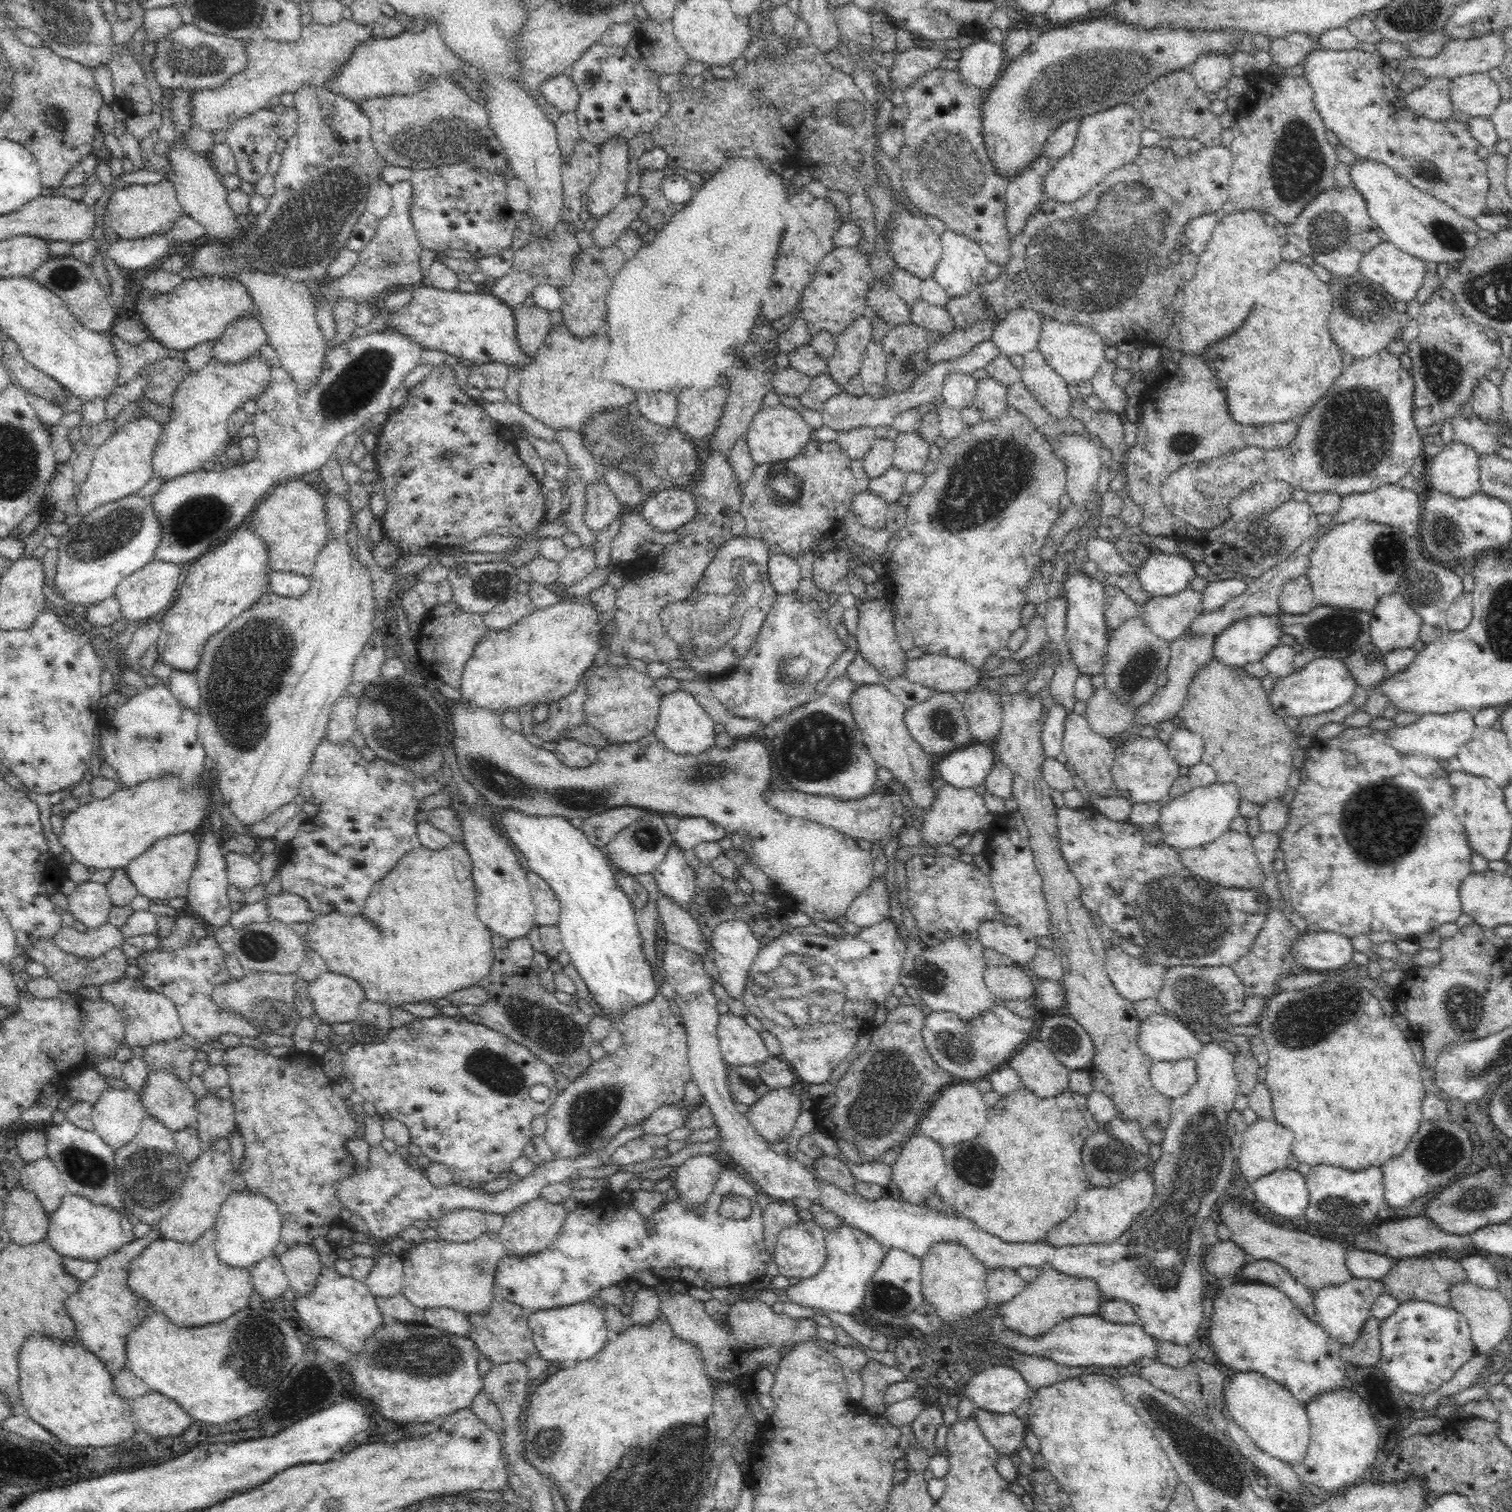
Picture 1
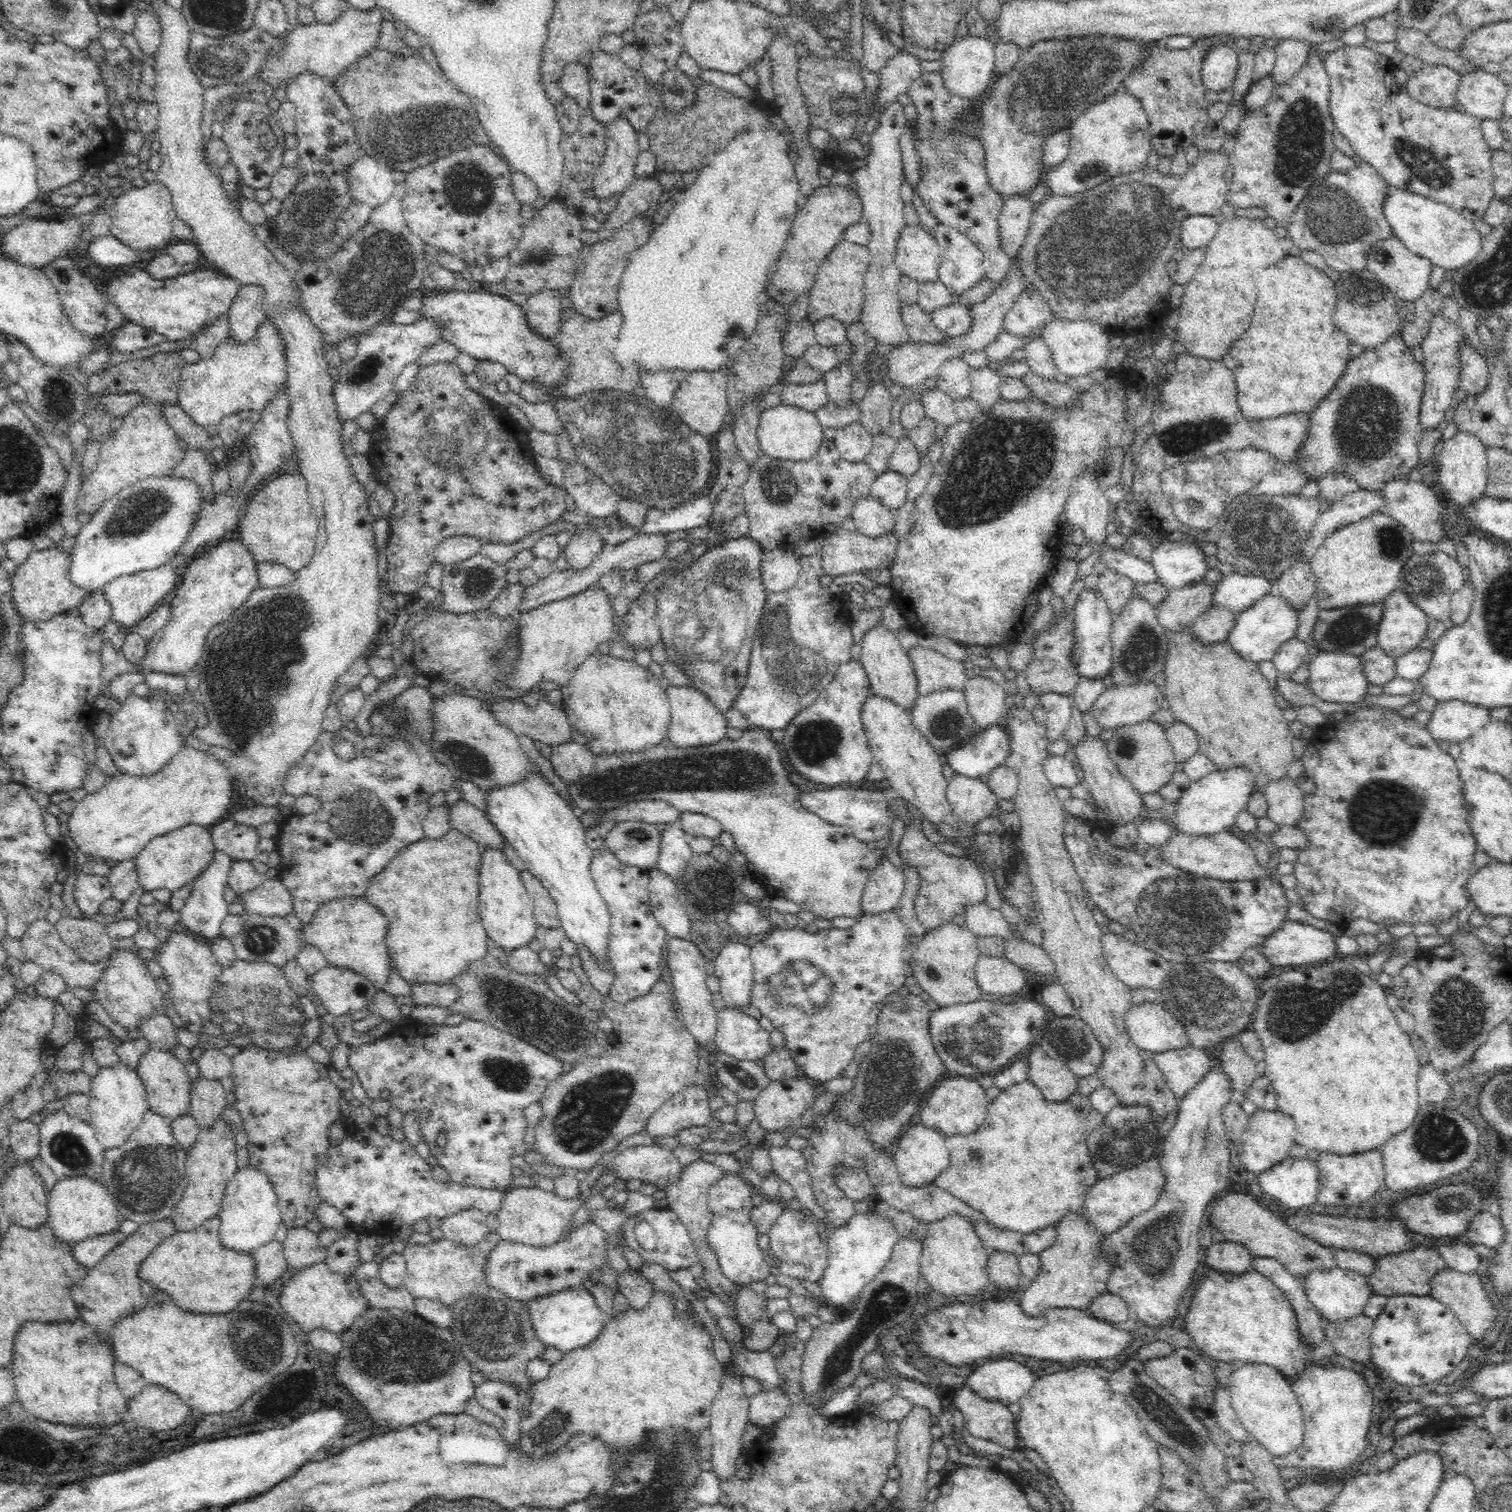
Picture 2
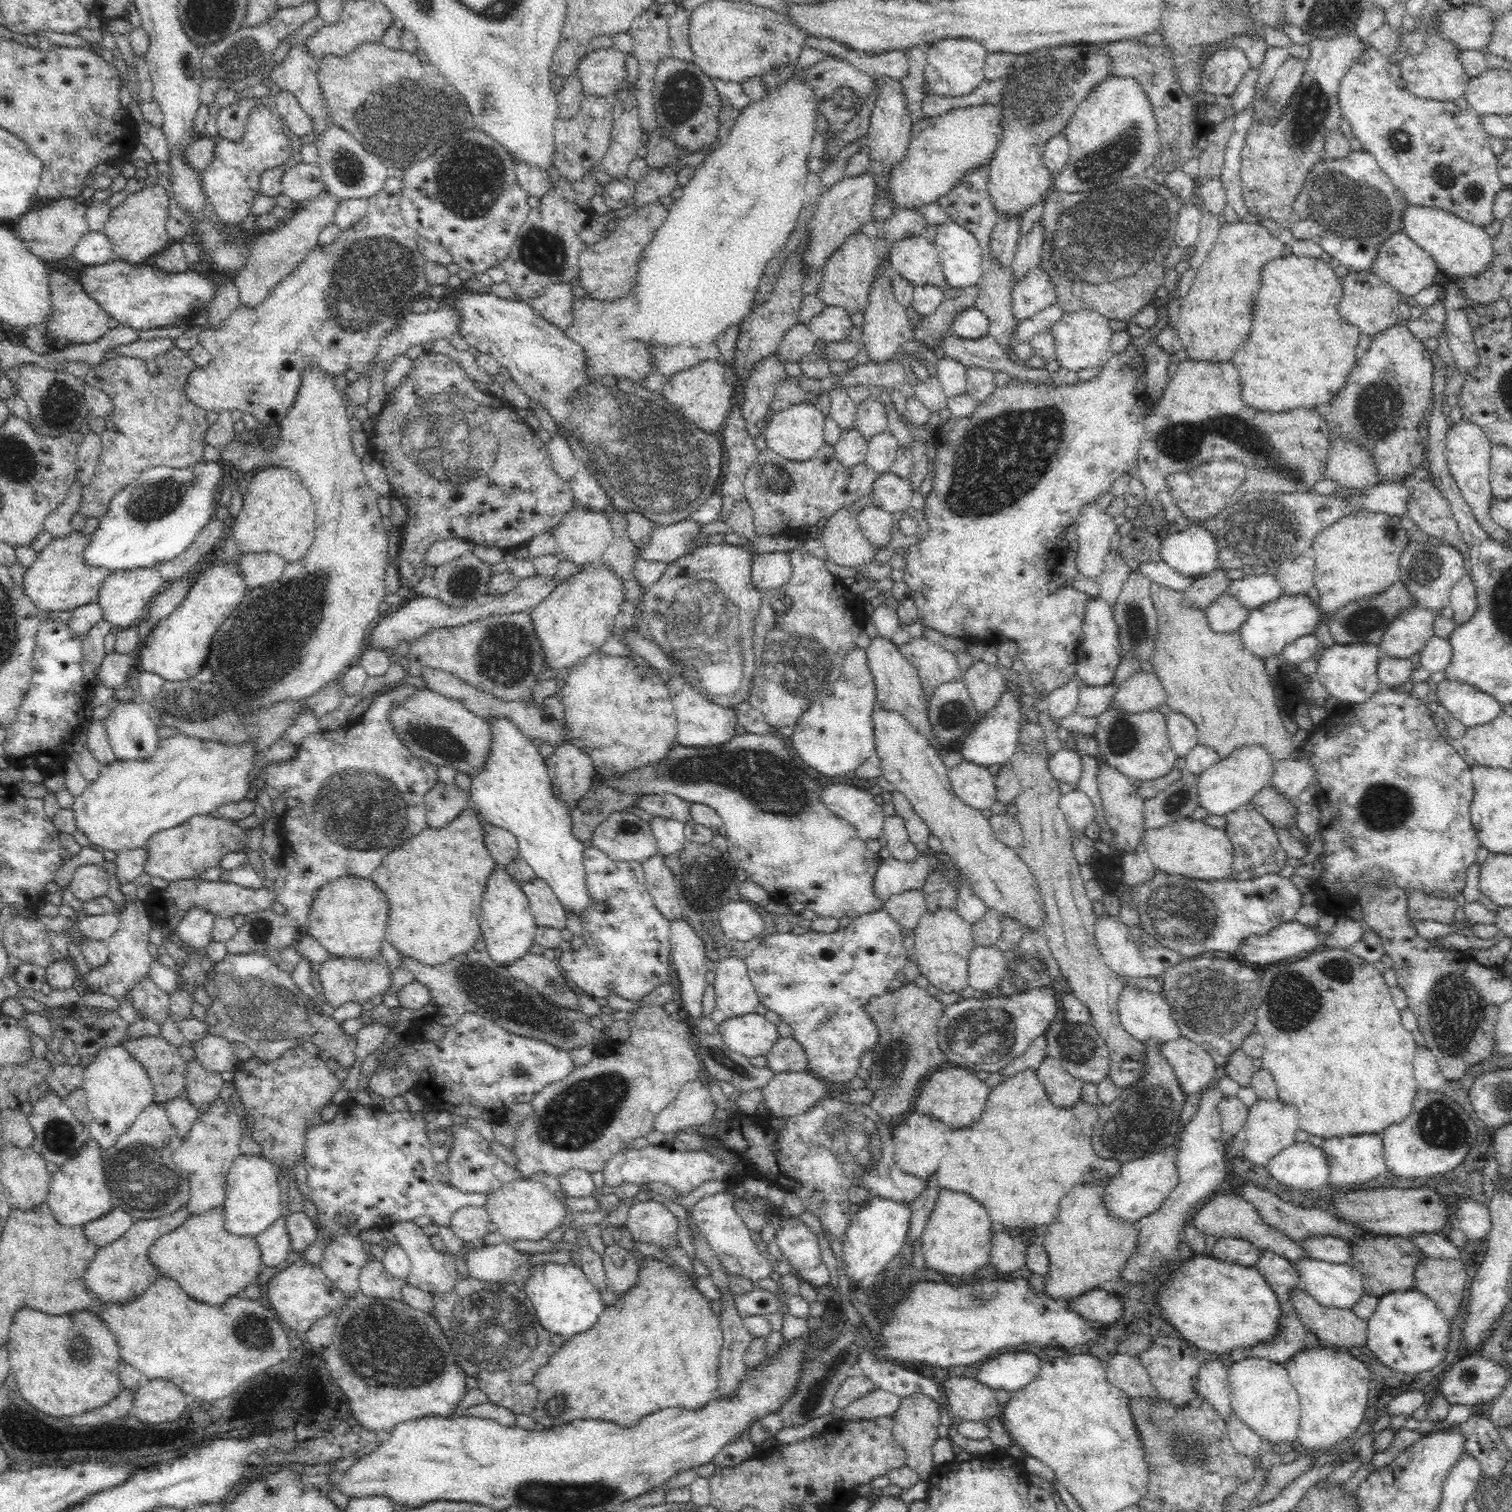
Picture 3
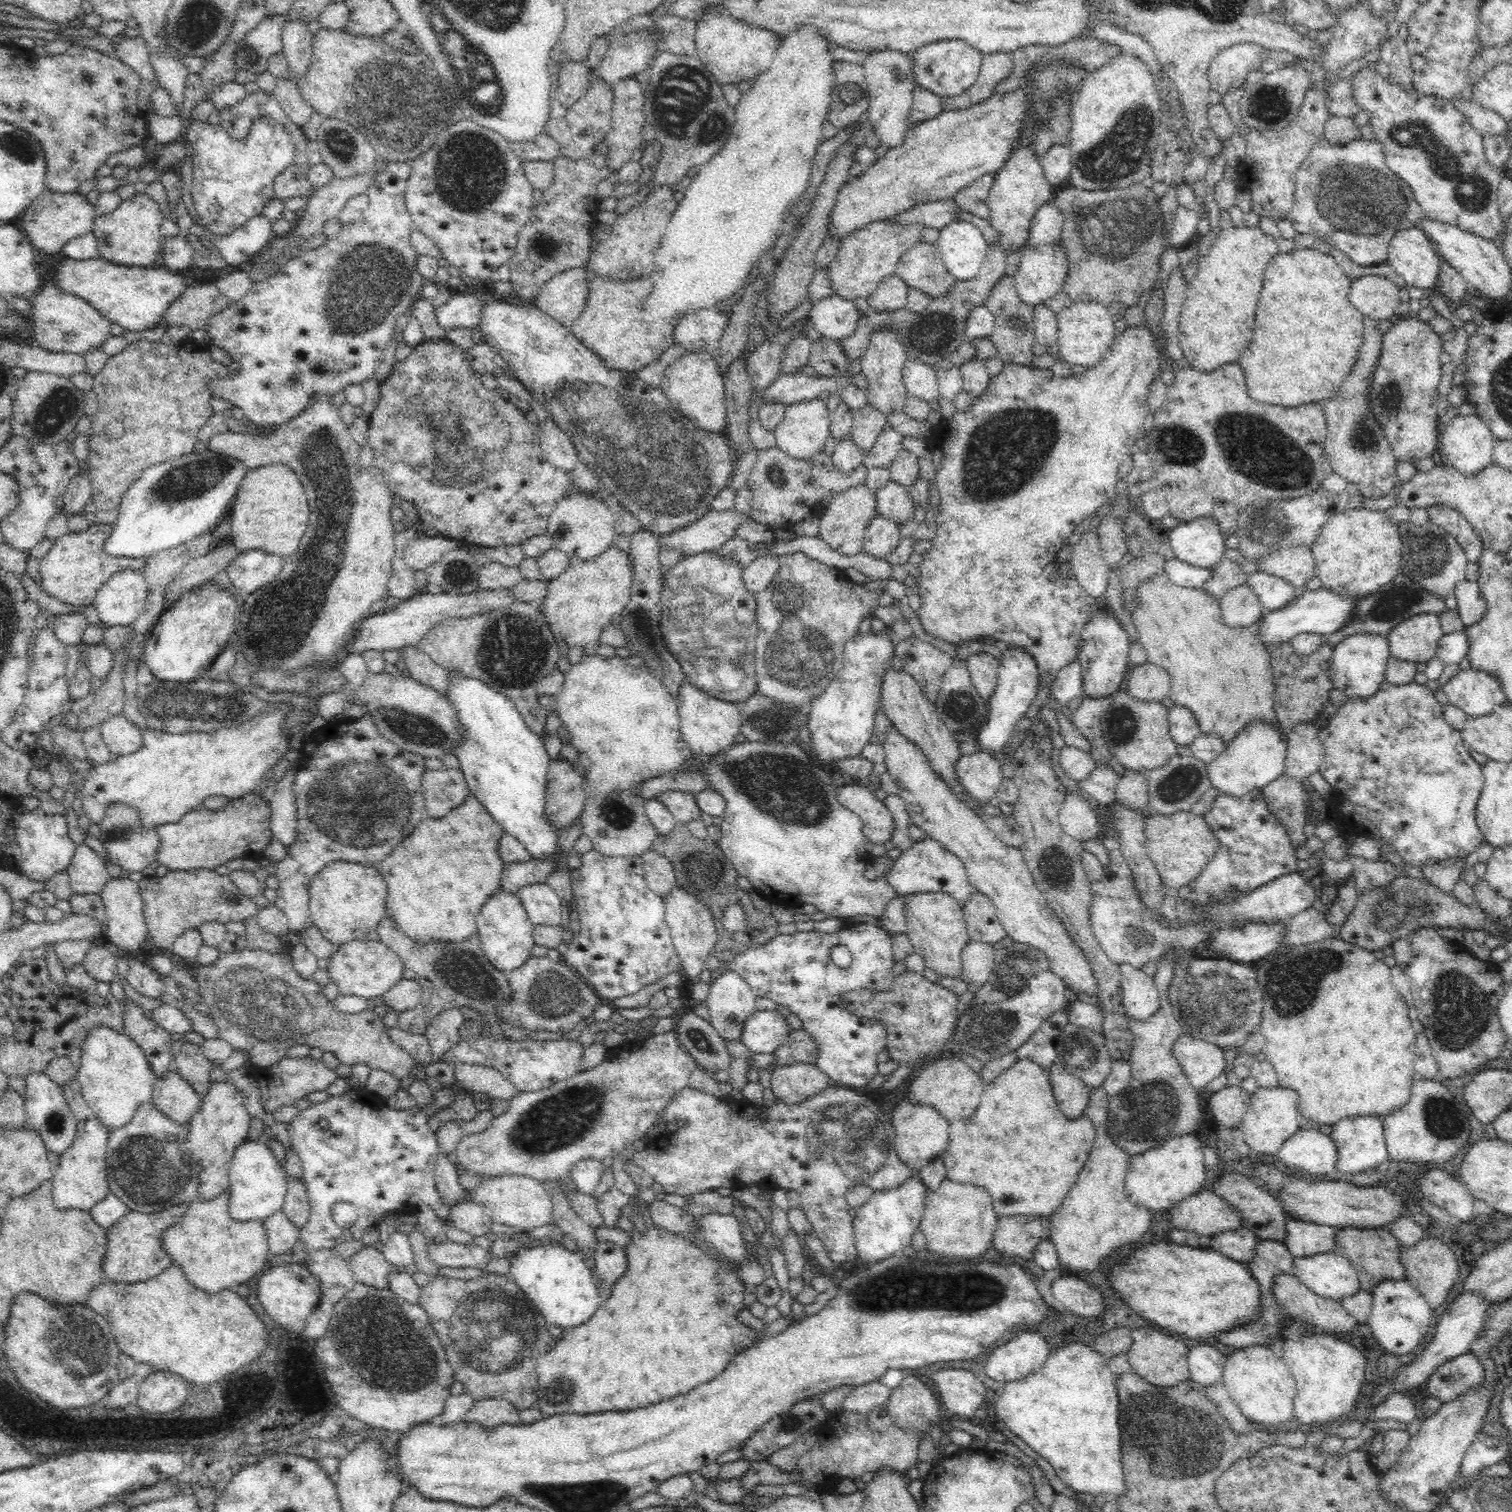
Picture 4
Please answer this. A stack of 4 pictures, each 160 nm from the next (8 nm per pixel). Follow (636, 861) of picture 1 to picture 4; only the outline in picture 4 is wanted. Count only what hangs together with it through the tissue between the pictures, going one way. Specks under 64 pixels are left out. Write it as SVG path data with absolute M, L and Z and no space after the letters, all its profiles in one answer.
M592 651L590 654L585 654L580 662L573 664L570 671L564 675L565 681L562 683L562 688L553 695L540 695L538 701L541 707L546 711L558 712L560 721L562 721L563 726L570 732L572 746L577 748L579 764L582 764L586 771L586 773L582 775L582 777L584 777L584 782L582 784L582 787L584 787L584 810L582 810L582 814L579 816L580 821L582 821L583 834L590 838L594 849L598 851L598 853L602 853L602 855L610 857L641 856L643 853L652 849L654 838L657 836L657 830L646 814L644 804L646 798L642 798L639 794L636 796L634 794L635 788L640 786L646 779L678 770L679 766L684 763L685 760L695 756L693 750L682 738L682 733L680 732L680 716L678 715L676 699L670 696L670 693L668 693L666 687L662 685L662 682L658 681L658 678L654 677L650 671L643 667L635 667L634 665L626 664L624 658L618 655L606 658Z

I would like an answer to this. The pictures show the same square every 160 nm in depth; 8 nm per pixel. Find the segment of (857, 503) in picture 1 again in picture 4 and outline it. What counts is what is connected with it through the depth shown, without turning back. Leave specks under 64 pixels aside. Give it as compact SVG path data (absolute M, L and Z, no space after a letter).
M878 513L866 526L863 552L884 559L886 554L895 550L900 539L899 524Z

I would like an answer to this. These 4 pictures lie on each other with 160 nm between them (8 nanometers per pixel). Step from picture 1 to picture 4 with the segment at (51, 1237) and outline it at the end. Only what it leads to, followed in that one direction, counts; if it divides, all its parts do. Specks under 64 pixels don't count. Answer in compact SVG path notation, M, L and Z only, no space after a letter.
M97 1118L77 1121L76 1136L70 1148L60 1155L59 1164L53 1170L53 1203L56 1208L79 1208L90 1210L94 1204L102 1202L108 1194L106 1149L109 1130Z

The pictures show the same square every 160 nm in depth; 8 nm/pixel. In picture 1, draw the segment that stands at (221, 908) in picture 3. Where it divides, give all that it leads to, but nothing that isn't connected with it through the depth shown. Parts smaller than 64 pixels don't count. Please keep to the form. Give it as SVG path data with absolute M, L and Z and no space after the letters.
M278 892L276 895L268 895L268 913L270 918L279 920L289 925L292 922L312 922L315 912L312 912L308 901L290 892Z

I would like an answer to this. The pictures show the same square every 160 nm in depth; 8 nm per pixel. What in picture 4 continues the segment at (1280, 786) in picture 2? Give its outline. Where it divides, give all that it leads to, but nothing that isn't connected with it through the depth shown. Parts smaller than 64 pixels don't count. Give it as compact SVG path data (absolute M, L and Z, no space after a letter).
M1302 722L1286 735L1287 749L1284 774L1302 782L1324 762L1325 753L1318 740L1318 727L1314 722Z

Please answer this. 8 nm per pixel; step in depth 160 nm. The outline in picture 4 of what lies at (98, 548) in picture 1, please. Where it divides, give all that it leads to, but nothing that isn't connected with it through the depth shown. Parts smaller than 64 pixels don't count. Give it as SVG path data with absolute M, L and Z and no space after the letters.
M208 449L145 468L122 495L118 518L105 540L105 551L126 558L149 557L215 529L228 513L228 502L247 472L243 462L230 456L209 460Z

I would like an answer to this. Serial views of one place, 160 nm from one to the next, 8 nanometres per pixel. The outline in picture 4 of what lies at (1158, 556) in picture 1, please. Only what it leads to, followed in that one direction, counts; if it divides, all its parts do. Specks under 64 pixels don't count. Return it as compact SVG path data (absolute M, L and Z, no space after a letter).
M1206 516L1197 518L1189 523L1174 524L1172 532L1169 534L1170 548L1174 551L1175 558L1198 568L1214 567L1222 557L1224 557L1225 536L1221 533L1215 518Z

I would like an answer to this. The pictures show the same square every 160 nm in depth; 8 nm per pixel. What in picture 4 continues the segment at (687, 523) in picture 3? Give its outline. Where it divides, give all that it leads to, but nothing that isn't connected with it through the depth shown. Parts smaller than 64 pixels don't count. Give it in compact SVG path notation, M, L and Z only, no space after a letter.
M730 509L722 512L710 510L698 520L692 522L692 524L674 529L666 534L661 534L658 537L660 552L666 550L667 552L673 552L676 555L681 550L683 554L693 555L717 550L729 538L736 537L736 529L739 528L741 524L751 521L750 514L743 514L743 512L739 512L739 510Z

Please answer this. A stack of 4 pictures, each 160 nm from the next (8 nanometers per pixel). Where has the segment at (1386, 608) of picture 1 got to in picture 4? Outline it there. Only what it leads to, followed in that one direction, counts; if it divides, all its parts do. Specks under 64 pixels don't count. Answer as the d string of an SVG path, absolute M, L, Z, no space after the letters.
M1421 613L1400 622L1386 639L1390 643L1390 655L1410 662L1427 663L1435 658L1442 636L1439 616Z

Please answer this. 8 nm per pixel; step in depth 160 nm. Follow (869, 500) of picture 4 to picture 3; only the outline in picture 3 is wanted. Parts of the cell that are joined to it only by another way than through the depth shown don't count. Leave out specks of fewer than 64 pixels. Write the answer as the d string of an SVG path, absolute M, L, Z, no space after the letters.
M840 508L828 518L816 548L835 565L861 568L885 546L872 546L861 532L856 512Z

